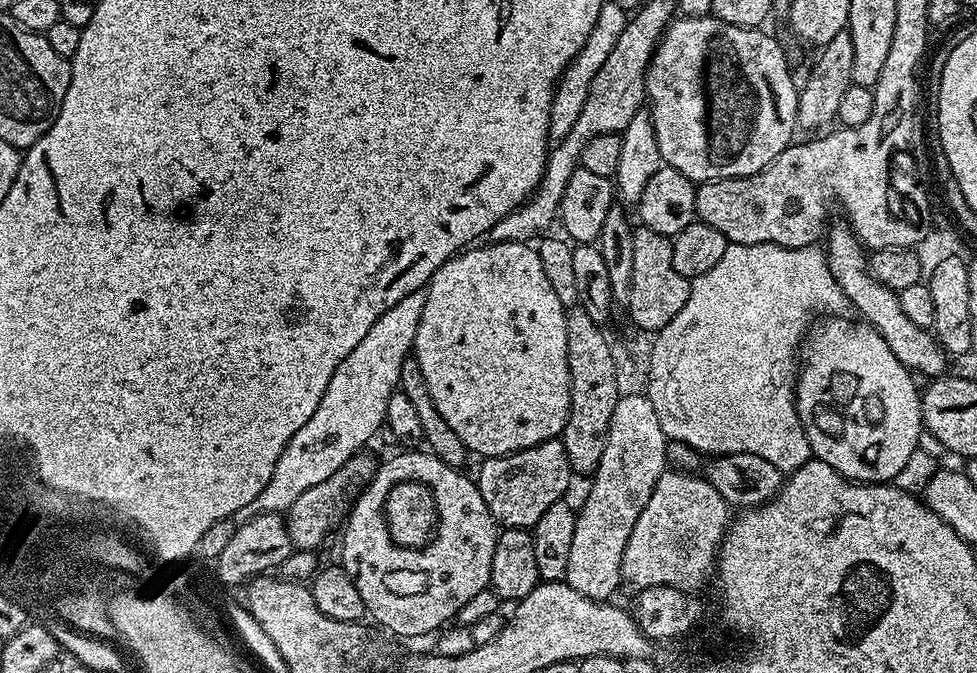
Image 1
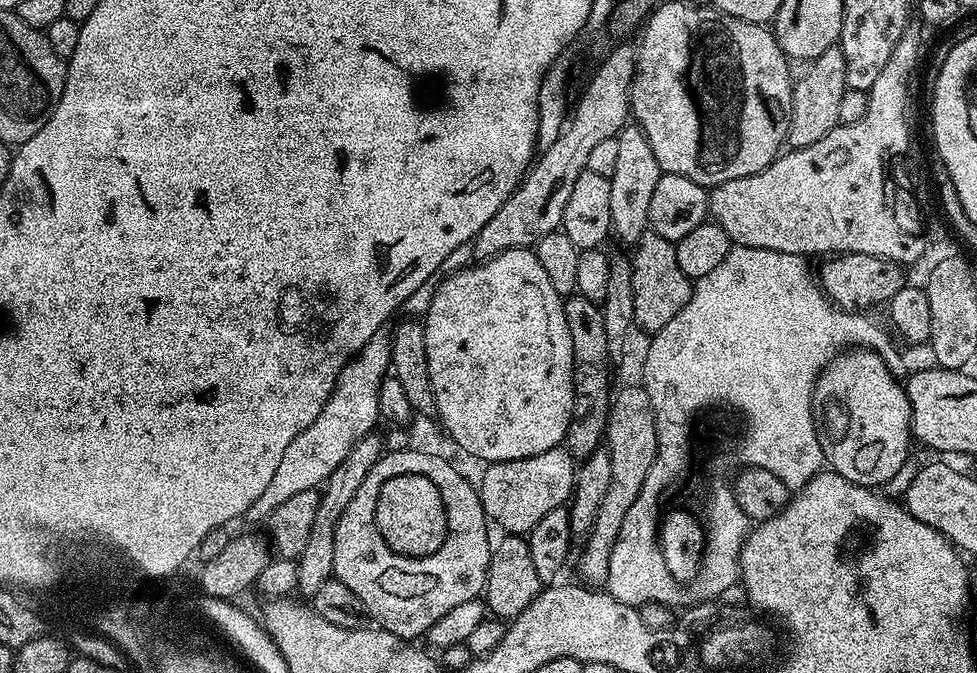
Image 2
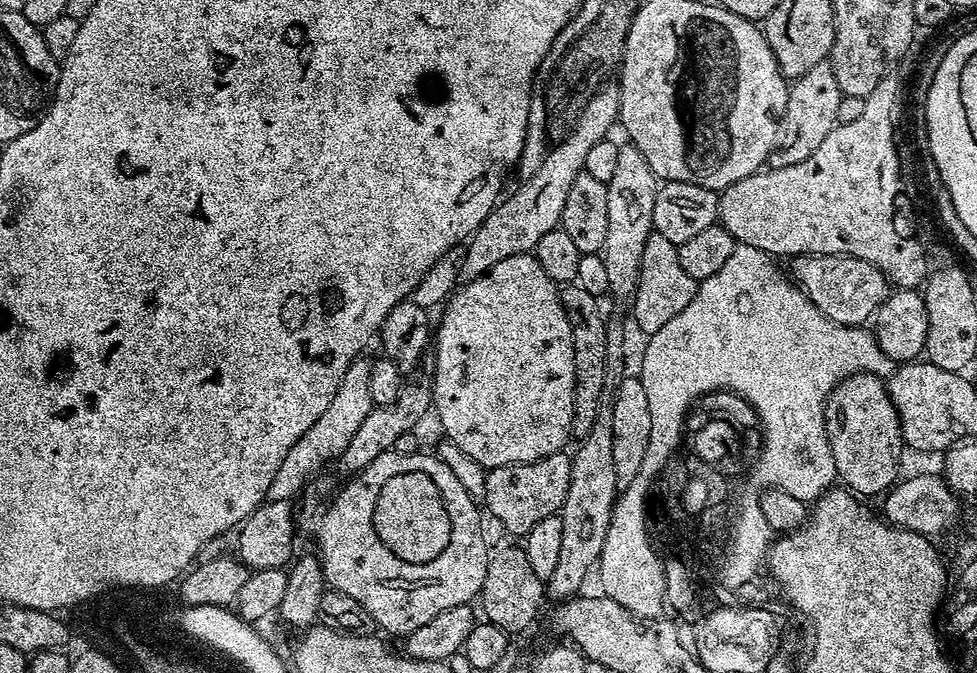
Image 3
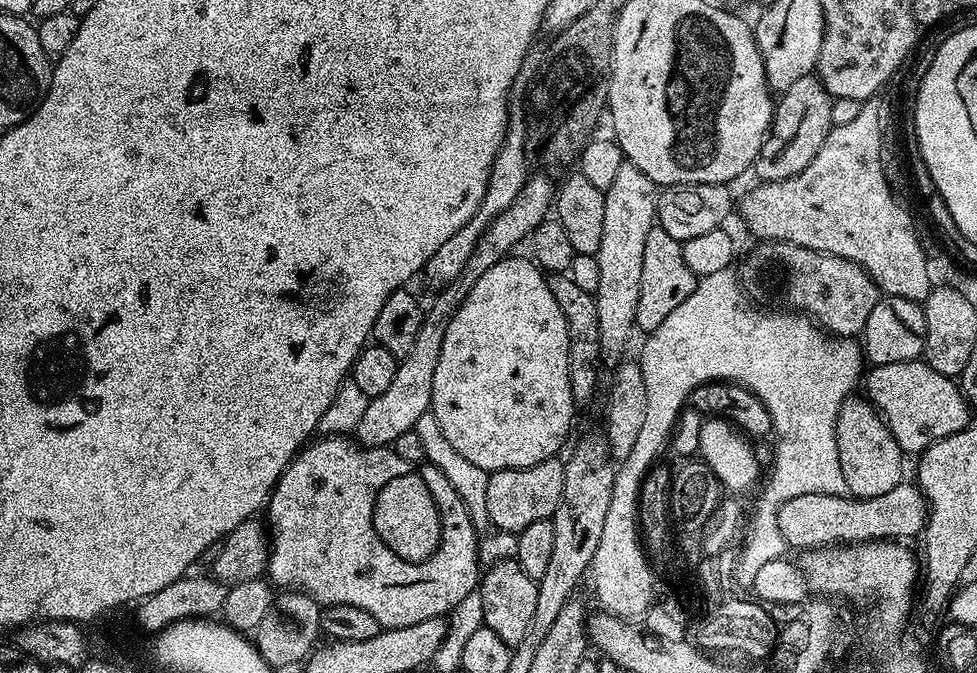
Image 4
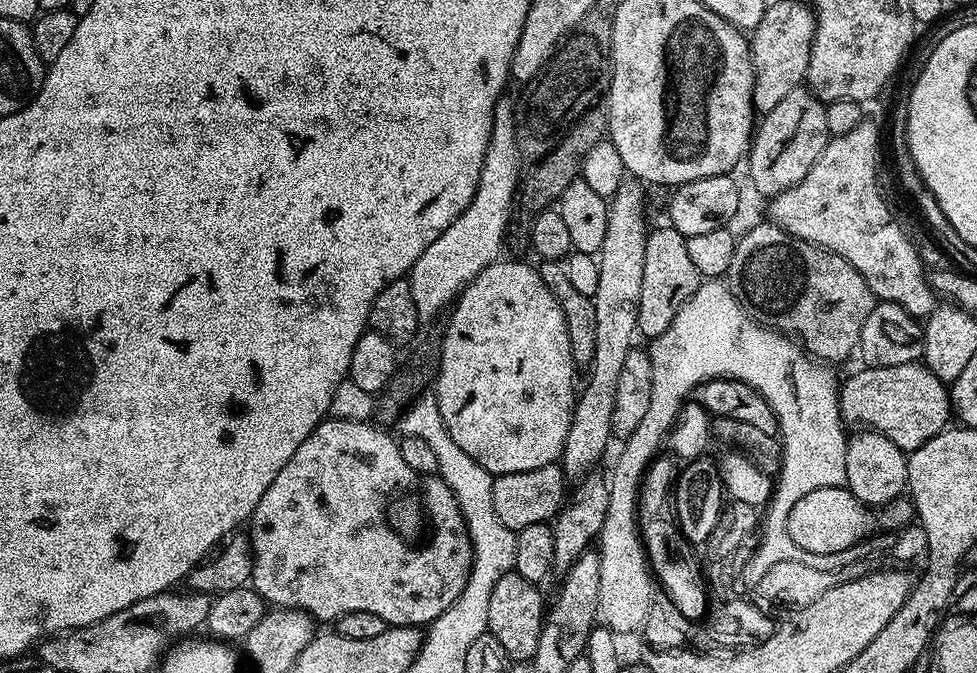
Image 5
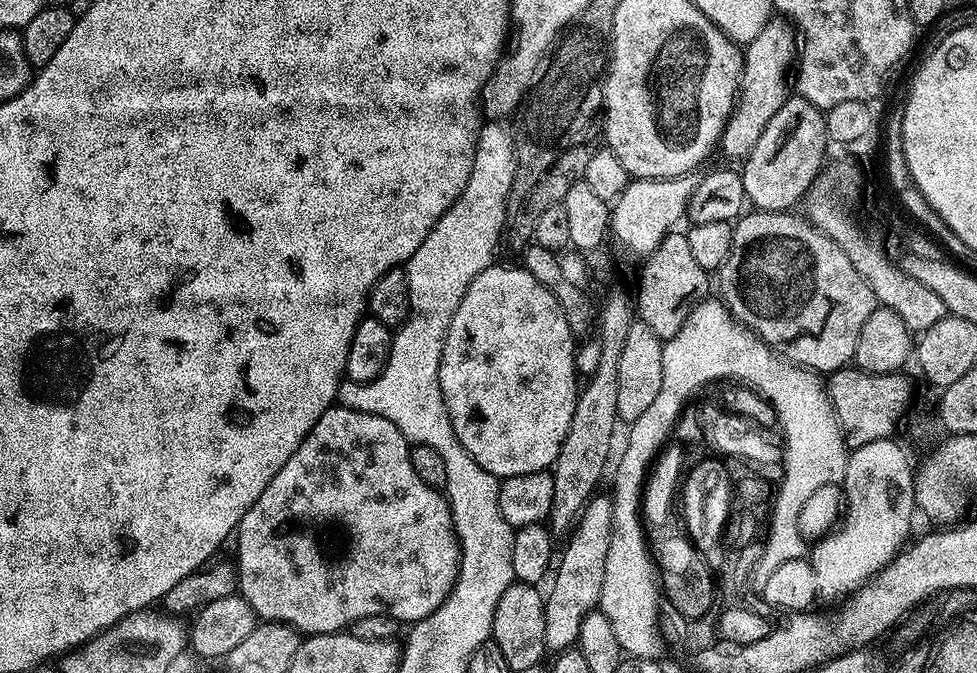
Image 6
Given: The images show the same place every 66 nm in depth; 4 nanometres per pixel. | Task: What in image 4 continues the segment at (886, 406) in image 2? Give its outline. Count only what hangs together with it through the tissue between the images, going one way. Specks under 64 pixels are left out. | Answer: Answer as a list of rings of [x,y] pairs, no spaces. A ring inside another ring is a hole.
[[[849,398],[838,410],[836,419],[836,441],[842,462],[842,478],[846,478],[848,492],[853,497],[872,497],[884,494],[905,479],[905,453],[901,452],[898,442],[874,405],[867,399]]]

